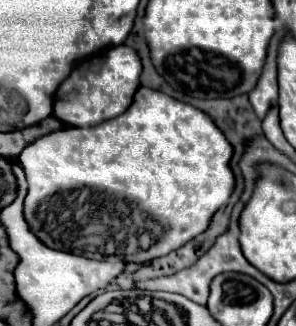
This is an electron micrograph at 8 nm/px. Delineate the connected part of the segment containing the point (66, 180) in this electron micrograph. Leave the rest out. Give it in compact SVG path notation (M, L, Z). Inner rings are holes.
M139 88L131 106L117 118L91 128L55 130L37 138L19 154L27 178L25 222L53 250L91 260L145 264L201 234L211 216L225 206L235 186L229 168L231 156L231 144L207 114L163 92Z

